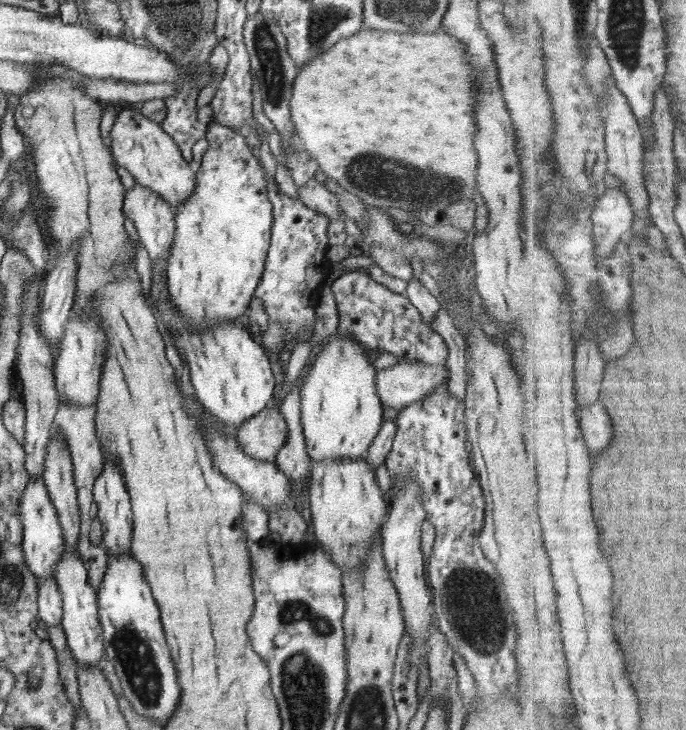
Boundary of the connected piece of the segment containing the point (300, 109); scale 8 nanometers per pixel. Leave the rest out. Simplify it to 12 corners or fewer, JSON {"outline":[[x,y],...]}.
{"outline":[[441,25],[300,67],[302,148],[374,207],[474,198],[474,74]]}

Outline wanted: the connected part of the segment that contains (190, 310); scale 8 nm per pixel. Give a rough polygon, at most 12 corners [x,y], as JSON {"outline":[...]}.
{"outline":[[212,121],[175,212],[172,303],[245,321],[274,223],[244,135]]}

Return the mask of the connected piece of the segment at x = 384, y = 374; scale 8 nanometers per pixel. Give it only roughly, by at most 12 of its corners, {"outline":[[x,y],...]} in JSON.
{"outline":[[440,365],[376,371],[376,394],[395,412],[448,385]]}

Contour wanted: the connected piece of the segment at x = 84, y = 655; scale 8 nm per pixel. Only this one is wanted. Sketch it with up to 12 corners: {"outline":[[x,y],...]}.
{"outline":[[64,548],[53,580],[61,626],[80,666],[105,650],[97,594],[78,550]]}

